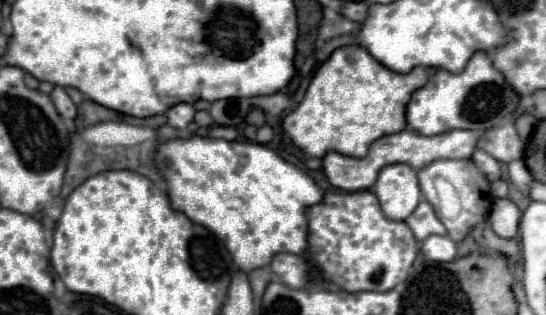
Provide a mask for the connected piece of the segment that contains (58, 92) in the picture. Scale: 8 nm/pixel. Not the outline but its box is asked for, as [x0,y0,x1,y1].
[51,86,77,120]

